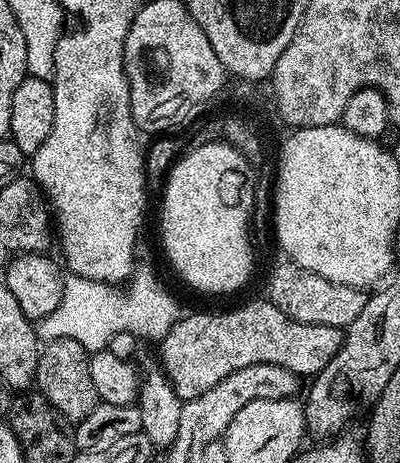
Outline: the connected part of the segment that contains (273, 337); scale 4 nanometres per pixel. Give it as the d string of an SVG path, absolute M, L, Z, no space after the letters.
M262 298L231 312L183 315L160 341L160 367L172 382L176 394L185 402L204 394L204 390L212 390L216 382L224 382L228 374L236 374L236 370L244 370L246 366L284 366L284 370L294 372L300 378L313 378L332 362L340 350L343 335L340 328L296 322L269 299Z

